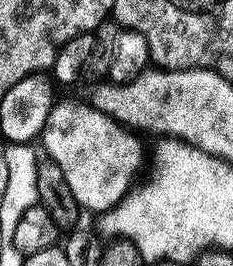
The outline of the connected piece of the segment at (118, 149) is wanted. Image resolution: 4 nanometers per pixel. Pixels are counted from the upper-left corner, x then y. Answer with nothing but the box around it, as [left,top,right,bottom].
[40,102,142,212]

